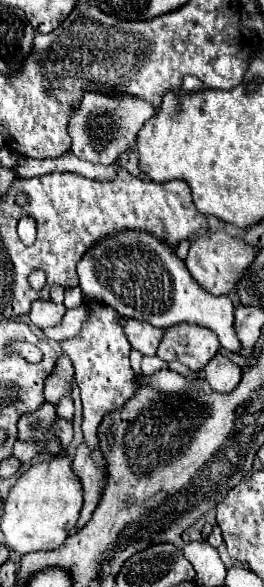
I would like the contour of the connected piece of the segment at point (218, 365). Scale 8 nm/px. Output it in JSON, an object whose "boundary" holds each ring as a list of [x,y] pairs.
{"boundary":[[[216,354],[204,368],[204,378],[208,380],[208,386],[214,390],[214,392],[232,392],[240,378],[242,378],[242,370],[232,364],[226,356],[222,354]]]}

